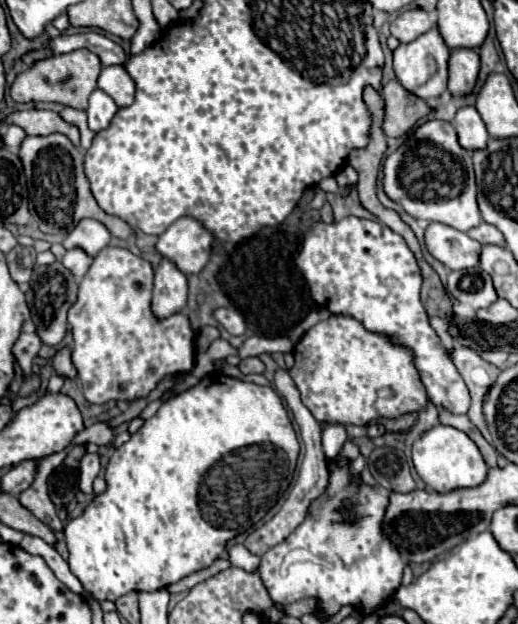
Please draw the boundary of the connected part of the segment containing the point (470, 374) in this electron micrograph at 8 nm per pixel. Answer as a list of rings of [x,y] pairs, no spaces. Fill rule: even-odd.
[[[469,347],[455,349],[451,353],[451,359],[453,359],[459,375],[463,377],[469,393],[471,393],[471,407],[467,411],[467,417],[471,419],[471,423],[483,433],[483,437],[491,444],[493,440],[490,432],[487,431],[481,405],[483,405],[485,393],[489,391],[491,383],[495,383],[501,369],[487,363],[485,359],[481,359],[481,355],[475,349],[469,349]]]

